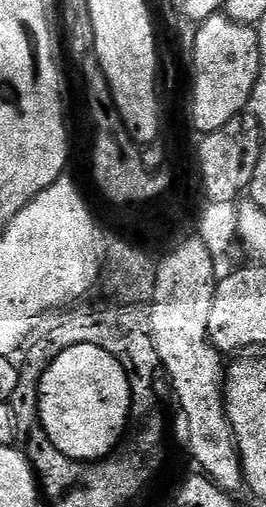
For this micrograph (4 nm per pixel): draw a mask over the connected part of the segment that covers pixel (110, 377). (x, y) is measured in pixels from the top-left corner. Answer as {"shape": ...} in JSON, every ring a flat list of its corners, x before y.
{"shape":[[76,344,61,348,51,357,40,380,39,427,54,442,54,446,70,461,103,461,113,455,112,447,120,440,124,427,130,421,131,388,128,372,119,359,106,350,92,344]]}

